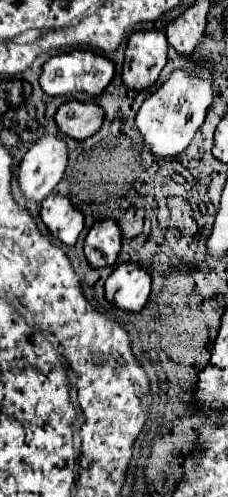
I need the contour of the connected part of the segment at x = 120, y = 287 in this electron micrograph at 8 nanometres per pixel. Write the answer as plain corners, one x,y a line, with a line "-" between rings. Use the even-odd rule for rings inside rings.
118,264
106,280
106,300
124,312
140,312
148,294
150,274
138,264

